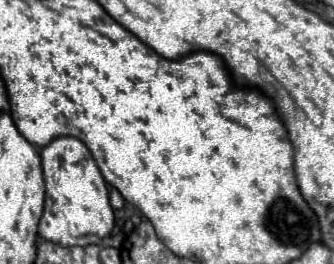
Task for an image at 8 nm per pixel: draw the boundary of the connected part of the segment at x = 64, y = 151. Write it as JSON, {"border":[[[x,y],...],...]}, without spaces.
{"border":[[[58,137],[42,147],[42,169],[46,181],[46,203],[40,219],[40,237],[58,245],[90,245],[108,237],[114,229],[114,211],[108,201],[106,181],[96,167],[88,147],[76,137]]]}

